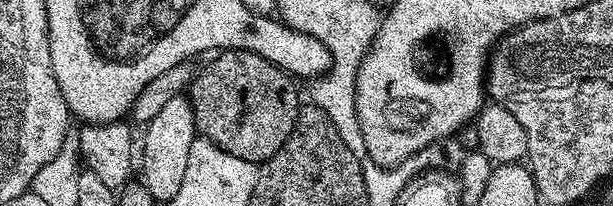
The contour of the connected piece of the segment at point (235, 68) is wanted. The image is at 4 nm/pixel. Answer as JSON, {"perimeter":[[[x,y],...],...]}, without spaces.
{"perimeter":[[[224,49],[212,56],[203,70],[194,74],[189,86],[191,110],[195,116],[196,130],[208,141],[212,141],[221,151],[237,155],[237,159],[262,163],[289,139],[295,126],[295,120],[301,108],[299,89],[295,86],[295,77],[283,70],[282,64],[265,59],[253,51],[244,49]]]}

